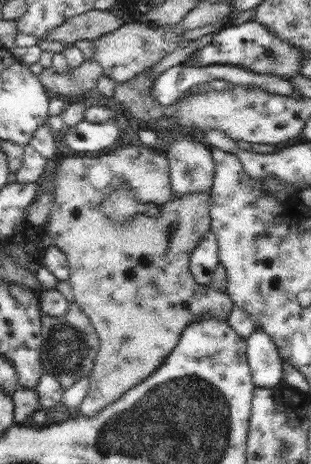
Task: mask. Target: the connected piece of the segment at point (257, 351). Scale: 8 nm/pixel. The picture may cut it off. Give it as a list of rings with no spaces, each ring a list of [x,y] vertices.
[[[255,330],[247,341],[247,361],[256,387],[273,388],[283,378],[283,366],[277,345],[260,330]]]

